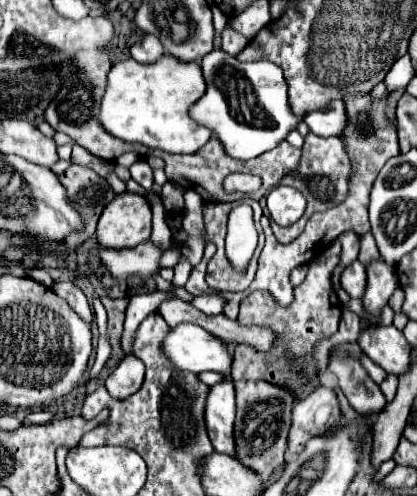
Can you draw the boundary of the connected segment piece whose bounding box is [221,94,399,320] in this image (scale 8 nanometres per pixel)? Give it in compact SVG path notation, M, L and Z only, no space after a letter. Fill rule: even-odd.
M349 96L345 98L345 106L347 106L347 116L349 116L349 124L345 128L345 134L341 136L341 140L345 142L347 154L351 158L353 164L353 176L349 182L349 196L343 204L325 210L325 212L317 212L307 220L307 226L303 230L303 234L293 240L291 244L281 246L275 238L271 226L270 219L263 215L261 218L261 226L265 234L265 245L261 250L261 258L259 258L259 268L257 268L257 276L251 282L251 286L243 292L221 292L229 302L225 306L225 316L229 318L237 318L239 314L239 302L249 296L255 290L267 290L275 296L275 300L281 306L289 306L293 300L293 286L289 284L289 274L295 266L307 264L313 258L317 258L323 248L327 248L327 244L331 244L341 232L345 230L355 230L359 236L367 234L371 230L369 226L369 216L367 216L367 206L369 206L369 192L371 186L379 174L379 170L383 168L383 164L399 154L399 142L397 142L397 134L395 128L389 126L387 118L385 118L385 104L387 104L387 96L381 102L371 102L371 96Z

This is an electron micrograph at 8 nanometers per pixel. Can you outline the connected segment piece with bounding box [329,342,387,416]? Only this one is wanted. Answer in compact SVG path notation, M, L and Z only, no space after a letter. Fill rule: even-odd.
M357 342L343 344L343 352L335 352L331 356L329 370L337 374L339 388L361 416L379 414L387 404L385 396L361 366L359 354L361 348ZM343 354L347 355L347 360L342 360Z

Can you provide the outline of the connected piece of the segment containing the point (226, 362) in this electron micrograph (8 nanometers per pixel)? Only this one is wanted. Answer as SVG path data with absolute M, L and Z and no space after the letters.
M179 324L177 328L171 328L163 342L163 350L175 368L193 374L207 370L229 374L233 362L227 346L195 324Z

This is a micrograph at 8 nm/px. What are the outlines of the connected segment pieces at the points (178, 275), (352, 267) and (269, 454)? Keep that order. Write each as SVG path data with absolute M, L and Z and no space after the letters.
M181 258L179 264L175 266L175 278L173 278L173 288L183 288L187 278L189 278L189 272L191 272L191 264L187 262L187 258Z
M355 260L353 264L349 264L349 266L343 270L343 274L341 274L341 288L347 290L347 294L349 294L351 298L363 298L365 286L367 286L365 264L361 264L359 260Z
M241 380L235 382L235 400L237 400L237 420L235 420L235 440L237 440L237 460L245 466L251 466L261 474L263 480L271 476L275 468L279 468L287 450L287 432L289 432L289 414L293 408L293 394L289 390L281 390L281 386L273 386L265 380Z

